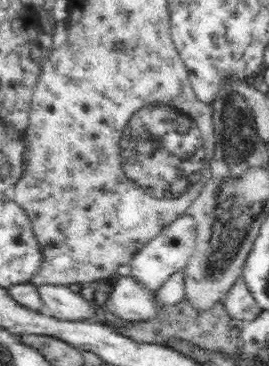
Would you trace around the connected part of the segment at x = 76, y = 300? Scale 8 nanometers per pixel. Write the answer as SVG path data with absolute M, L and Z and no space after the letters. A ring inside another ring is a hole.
M41 284L36 288L44 303L43 314L63 321L95 322L94 309L82 295L69 290L68 286Z

